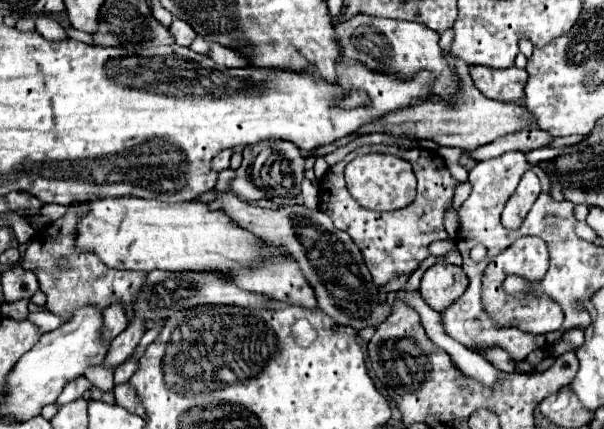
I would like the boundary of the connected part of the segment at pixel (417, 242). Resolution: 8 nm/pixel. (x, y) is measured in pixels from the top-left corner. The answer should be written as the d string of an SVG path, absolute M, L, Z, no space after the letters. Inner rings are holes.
M383 144L364 145L352 151L336 166L332 166L324 174L324 178L318 182L318 190L320 190L320 198L322 198L320 210L334 220L338 230L348 232L350 238L354 240L354 244L362 250L368 270L372 272L374 284L386 286L392 278L398 278L402 274L408 276L410 272L414 272L420 266L420 262L428 256L428 244L448 238L442 220L444 220L446 206L452 204L456 186L458 186L458 182L452 178L452 174L446 168L446 162L442 160L442 156L438 152L424 150L424 148L400 150L396 146ZM369 153L392 154L402 160L408 160L412 164L412 170L418 180L418 196L410 206L396 210L396 212L374 212L374 210L362 208L348 194L346 182L344 182L346 164L350 163L356 155Z

